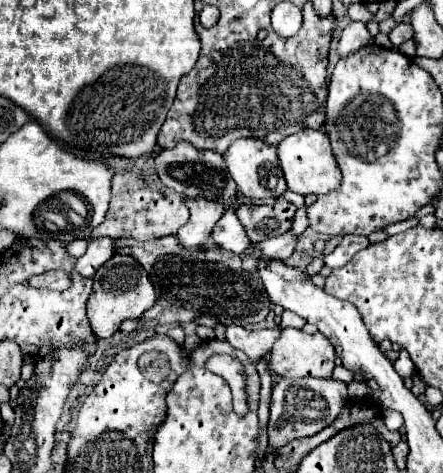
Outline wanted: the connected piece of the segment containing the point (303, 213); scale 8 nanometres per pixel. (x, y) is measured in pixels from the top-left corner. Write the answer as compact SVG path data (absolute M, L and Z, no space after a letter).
M301 207L297 209L297 215L295 215L295 221L293 221L293 227L291 227L291 233L303 233L305 229L309 227L309 221L307 221L307 207Z

